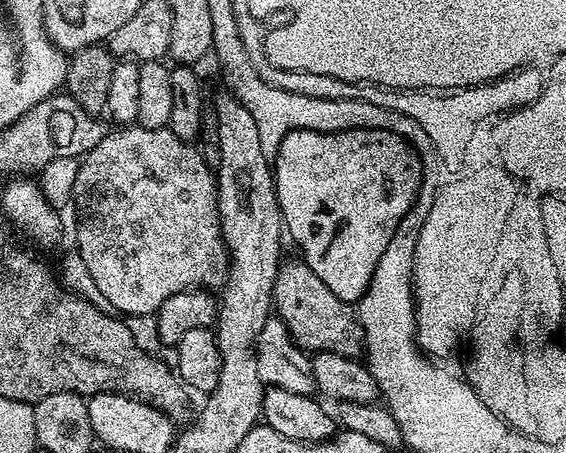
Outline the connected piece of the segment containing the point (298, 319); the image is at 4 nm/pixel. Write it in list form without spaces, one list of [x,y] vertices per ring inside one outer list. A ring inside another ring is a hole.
[[[303,260],[286,261],[273,284],[273,304],[293,341],[306,352],[331,352],[344,358],[360,359],[365,352],[365,333],[357,311],[339,300]]]

